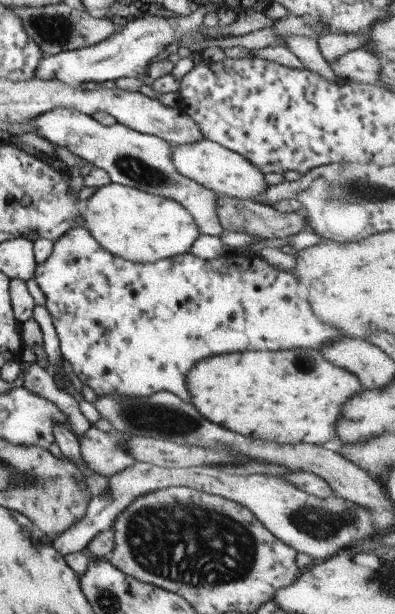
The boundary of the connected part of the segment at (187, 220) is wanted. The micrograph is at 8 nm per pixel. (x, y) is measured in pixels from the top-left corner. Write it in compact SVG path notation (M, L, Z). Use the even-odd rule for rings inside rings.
M109 182L81 200L81 226L107 252L134 263L152 263L187 253L200 232L191 215L174 200Z

